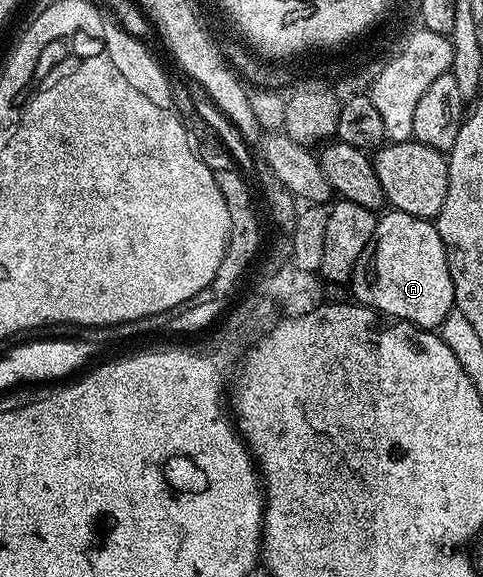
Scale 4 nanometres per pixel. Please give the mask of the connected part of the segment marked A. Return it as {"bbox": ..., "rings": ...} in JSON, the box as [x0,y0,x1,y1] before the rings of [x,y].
{"bbox":[351,209,455,331],"rings":[[[390,209],[388,213],[382,213],[378,217],[375,232],[367,248],[363,248],[363,256],[359,256],[355,264],[351,279],[354,294],[352,297],[360,305],[372,308],[378,315],[390,314],[393,317],[390,319],[400,320],[414,328],[436,331],[445,321],[445,317],[455,309],[453,281],[443,240],[430,219],[416,218],[402,210]]]}

